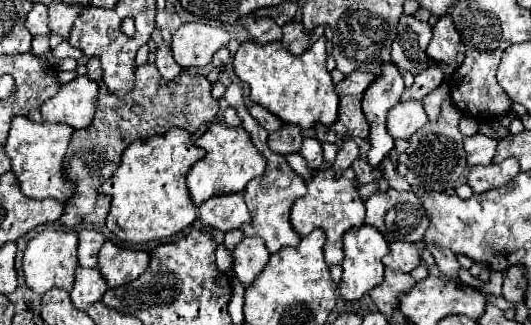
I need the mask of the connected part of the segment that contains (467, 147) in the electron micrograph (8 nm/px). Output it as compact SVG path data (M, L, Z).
M476 133L472 137L464 137L464 151L466 151L466 161L468 165L490 165L494 151L496 151L498 141Z

